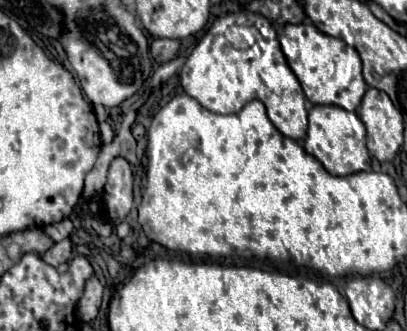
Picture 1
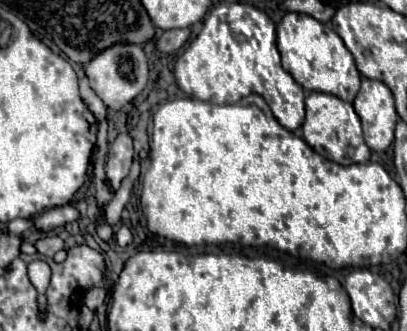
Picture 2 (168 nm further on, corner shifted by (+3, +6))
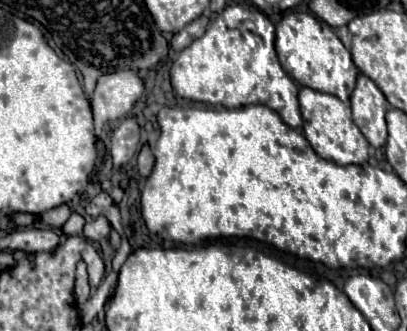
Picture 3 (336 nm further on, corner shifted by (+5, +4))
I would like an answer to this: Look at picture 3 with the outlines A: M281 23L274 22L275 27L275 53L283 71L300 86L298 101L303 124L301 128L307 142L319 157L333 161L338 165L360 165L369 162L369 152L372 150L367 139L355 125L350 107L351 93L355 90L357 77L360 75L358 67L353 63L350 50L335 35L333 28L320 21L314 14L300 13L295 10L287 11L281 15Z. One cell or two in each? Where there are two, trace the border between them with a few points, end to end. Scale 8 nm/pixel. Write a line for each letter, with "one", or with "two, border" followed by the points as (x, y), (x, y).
A: two, border (300, 88), (308, 86), (328, 94), (333, 94), (349, 104)

